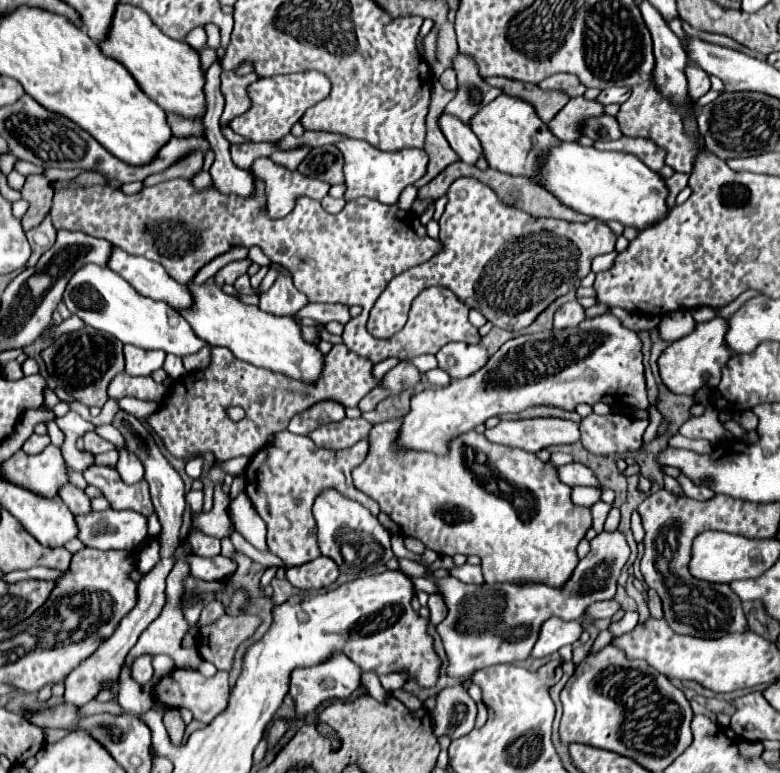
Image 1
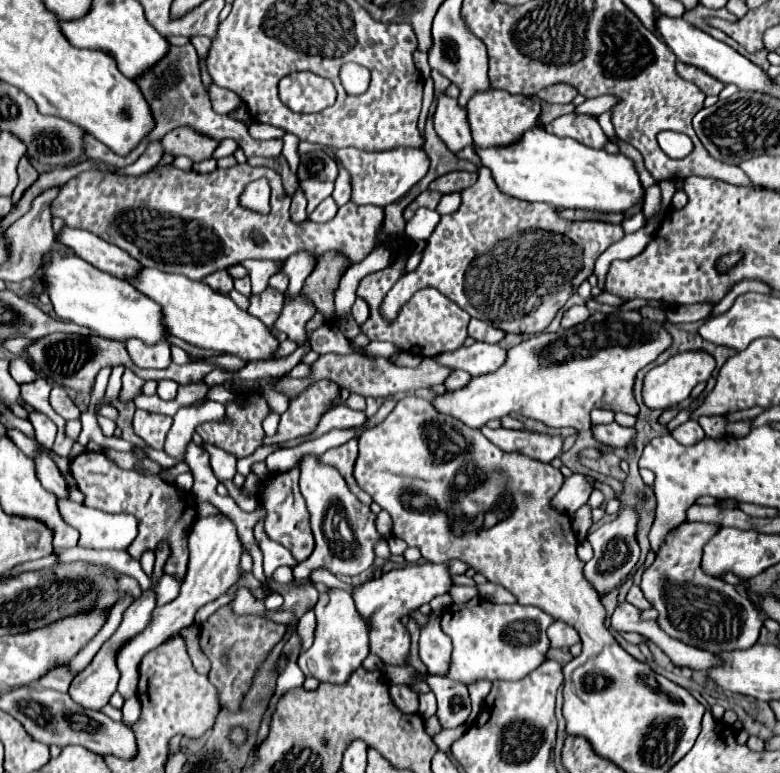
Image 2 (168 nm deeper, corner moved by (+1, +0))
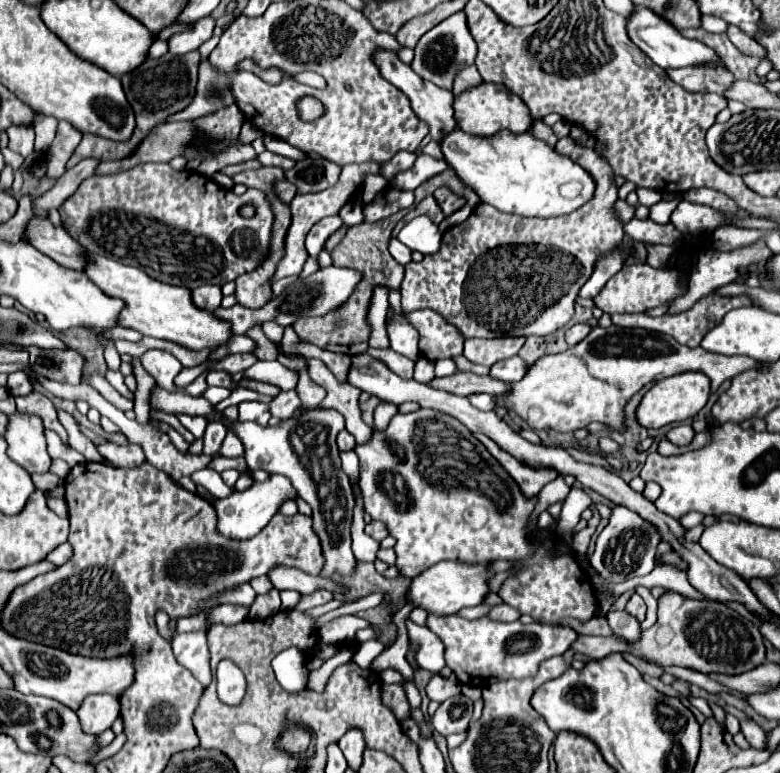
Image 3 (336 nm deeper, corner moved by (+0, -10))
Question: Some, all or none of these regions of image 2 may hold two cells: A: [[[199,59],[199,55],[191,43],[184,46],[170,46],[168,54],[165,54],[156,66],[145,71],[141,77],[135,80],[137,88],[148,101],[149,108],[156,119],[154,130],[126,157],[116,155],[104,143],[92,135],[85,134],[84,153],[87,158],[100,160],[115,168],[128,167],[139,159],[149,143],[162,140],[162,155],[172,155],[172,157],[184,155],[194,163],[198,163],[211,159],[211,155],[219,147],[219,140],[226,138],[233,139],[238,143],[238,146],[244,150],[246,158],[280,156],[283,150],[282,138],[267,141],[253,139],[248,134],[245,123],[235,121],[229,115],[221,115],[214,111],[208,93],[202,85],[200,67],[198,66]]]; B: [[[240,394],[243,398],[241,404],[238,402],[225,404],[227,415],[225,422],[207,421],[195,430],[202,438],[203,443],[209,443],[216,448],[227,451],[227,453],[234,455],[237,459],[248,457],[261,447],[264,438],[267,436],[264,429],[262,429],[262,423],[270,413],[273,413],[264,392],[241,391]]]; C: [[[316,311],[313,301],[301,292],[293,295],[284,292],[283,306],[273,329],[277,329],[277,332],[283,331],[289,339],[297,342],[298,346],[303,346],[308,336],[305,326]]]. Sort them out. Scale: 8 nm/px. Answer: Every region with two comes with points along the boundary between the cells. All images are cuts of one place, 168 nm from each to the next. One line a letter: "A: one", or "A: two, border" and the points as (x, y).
A: two, border (162, 139), (174, 128), (180, 125), (188, 125), (198, 132), (218, 140)
B: one
C: one

